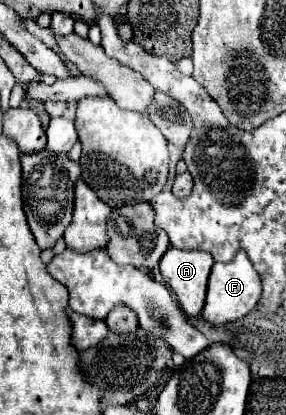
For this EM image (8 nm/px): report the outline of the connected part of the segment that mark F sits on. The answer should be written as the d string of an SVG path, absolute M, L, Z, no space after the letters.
M238 251L238 255L230 263L214 263L210 279L208 279L206 303L204 303L204 309L200 315L204 317L204 321L208 321L212 325L236 321L256 307L260 293L262 293L262 285L260 285L260 277L258 277L256 269L252 267L248 255L244 251Z

